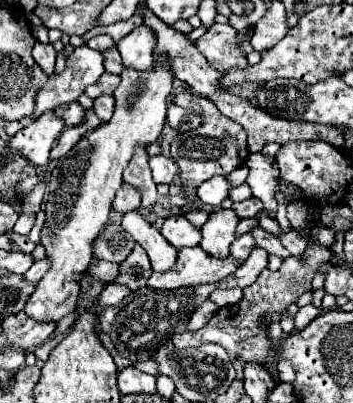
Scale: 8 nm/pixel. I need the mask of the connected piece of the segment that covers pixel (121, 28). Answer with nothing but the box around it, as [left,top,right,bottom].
[82,16,142,44]

